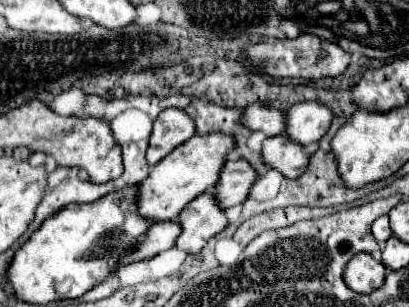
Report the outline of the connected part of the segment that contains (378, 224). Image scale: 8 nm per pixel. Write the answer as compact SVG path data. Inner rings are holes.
M380 216L374 224L372 224L372 234L376 238L376 242L382 246L390 236L392 236L392 230L390 230L390 224L388 224L388 216Z

